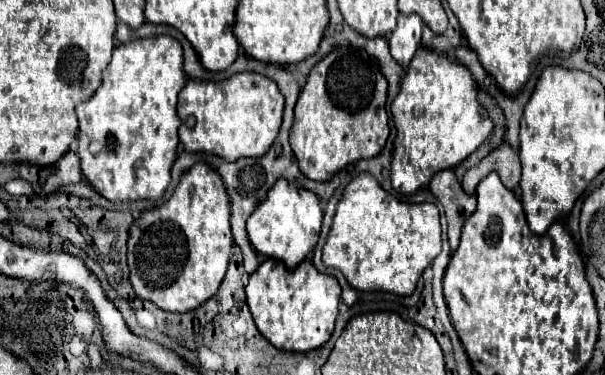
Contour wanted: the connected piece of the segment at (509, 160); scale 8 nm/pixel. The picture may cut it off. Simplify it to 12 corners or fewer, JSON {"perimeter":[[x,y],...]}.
{"perimeter":[[507,142],[469,168],[463,190],[475,194],[477,184],[499,172],[513,190],[521,180],[519,152]]}

